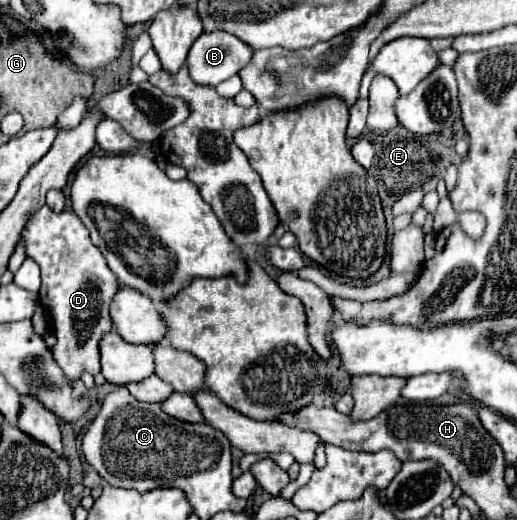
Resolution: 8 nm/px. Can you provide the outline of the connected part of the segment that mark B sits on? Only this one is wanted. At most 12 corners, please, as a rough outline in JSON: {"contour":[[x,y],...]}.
{"contour":[[226,31],[200,35],[188,53],[190,77],[218,85],[254,51]]}

